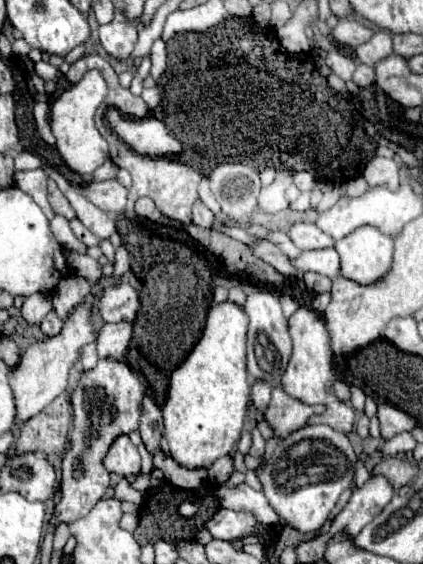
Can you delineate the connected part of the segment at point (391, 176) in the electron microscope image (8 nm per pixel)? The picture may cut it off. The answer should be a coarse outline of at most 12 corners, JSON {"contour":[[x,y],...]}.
{"contour":[[372,157],[362,177],[368,185],[398,189],[400,167],[394,159]]}

